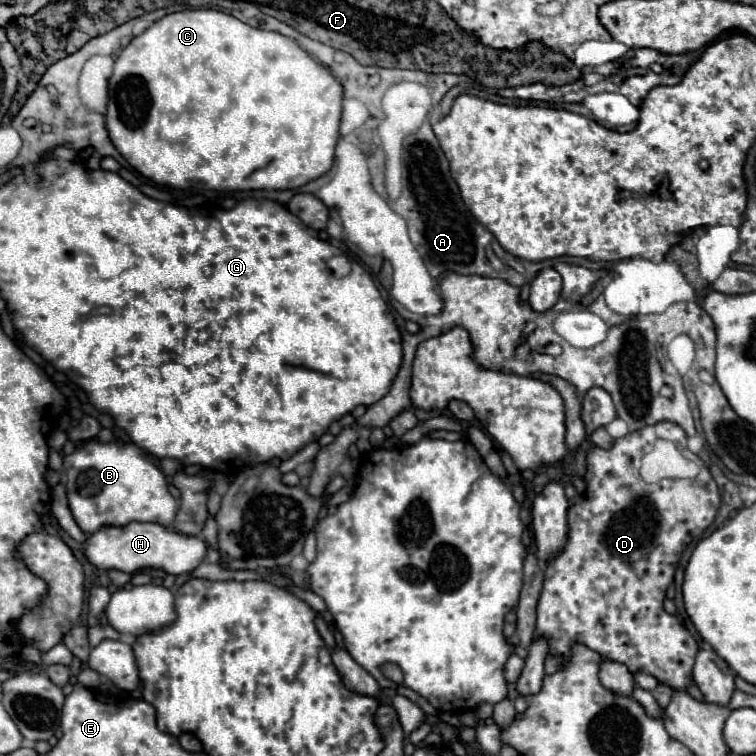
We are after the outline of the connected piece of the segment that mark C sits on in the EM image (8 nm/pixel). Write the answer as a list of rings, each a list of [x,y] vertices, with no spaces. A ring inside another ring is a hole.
[[[183,10],[175,14],[167,14],[161,20],[153,22],[141,36],[133,38],[127,48],[121,50],[121,54],[115,60],[113,76],[109,80],[109,106],[105,114],[109,138],[115,144],[115,148],[121,152],[121,156],[133,166],[137,172],[141,172],[145,178],[161,184],[171,186],[177,190],[183,188],[207,188],[207,190],[219,190],[219,192],[233,192],[233,190],[289,190],[299,188],[319,176],[323,176],[331,164],[333,164],[333,152],[339,138],[339,118],[341,118],[341,100],[343,100],[343,88],[341,84],[331,76],[329,68],[319,66],[305,50],[299,48],[299,44],[279,32],[267,32],[259,28],[251,28],[237,20],[235,16],[223,14],[219,10]],[[315,148],[315,172],[301,172],[299,178],[291,178],[283,182],[279,172],[287,172],[291,164],[303,164],[303,150]]]

